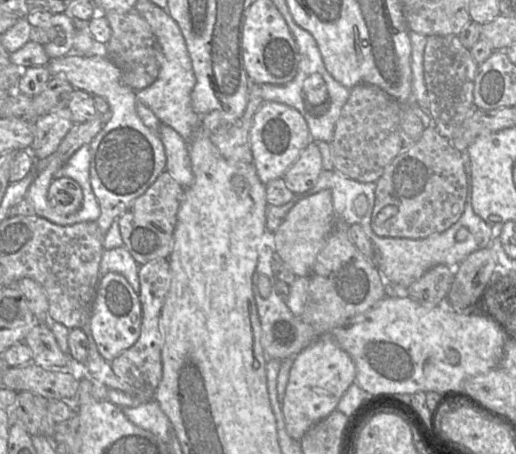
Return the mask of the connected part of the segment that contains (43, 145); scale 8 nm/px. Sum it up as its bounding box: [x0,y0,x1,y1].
[29,107,74,160]

